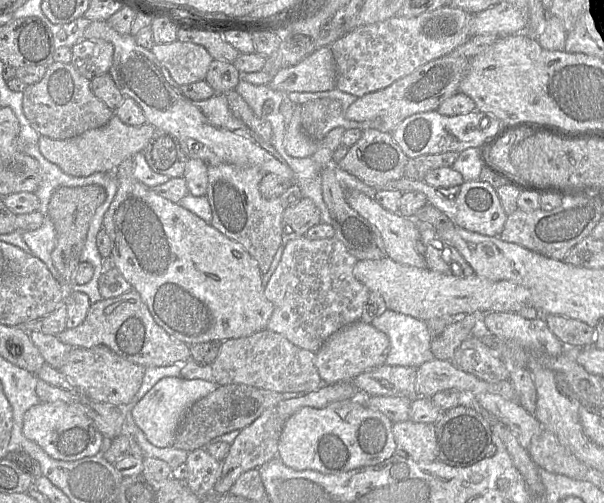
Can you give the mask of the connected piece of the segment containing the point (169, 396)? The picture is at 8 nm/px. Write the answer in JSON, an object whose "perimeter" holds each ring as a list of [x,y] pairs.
{"perimeter":[[[164,377],[133,407],[132,417],[146,438],[158,447],[173,447],[176,433],[186,411],[198,400],[217,389],[214,381]]]}

